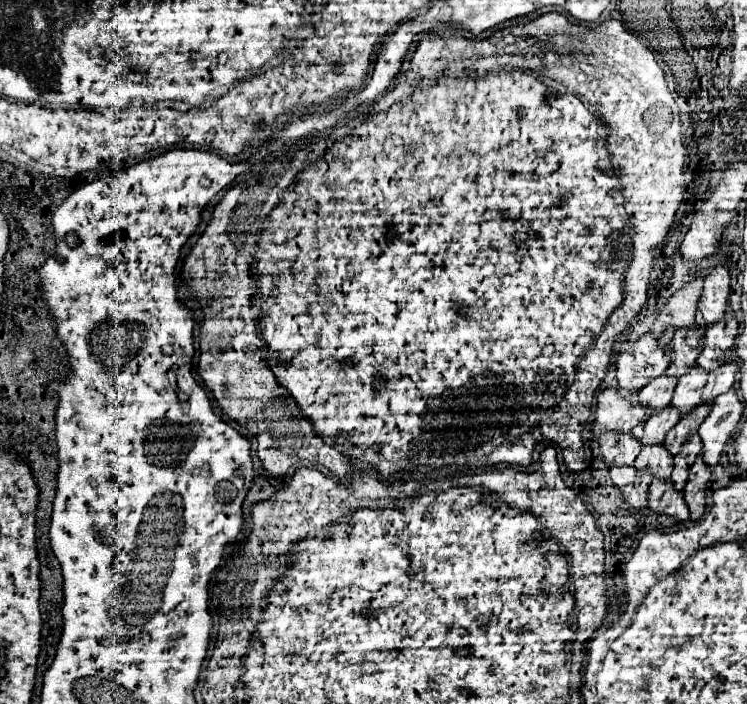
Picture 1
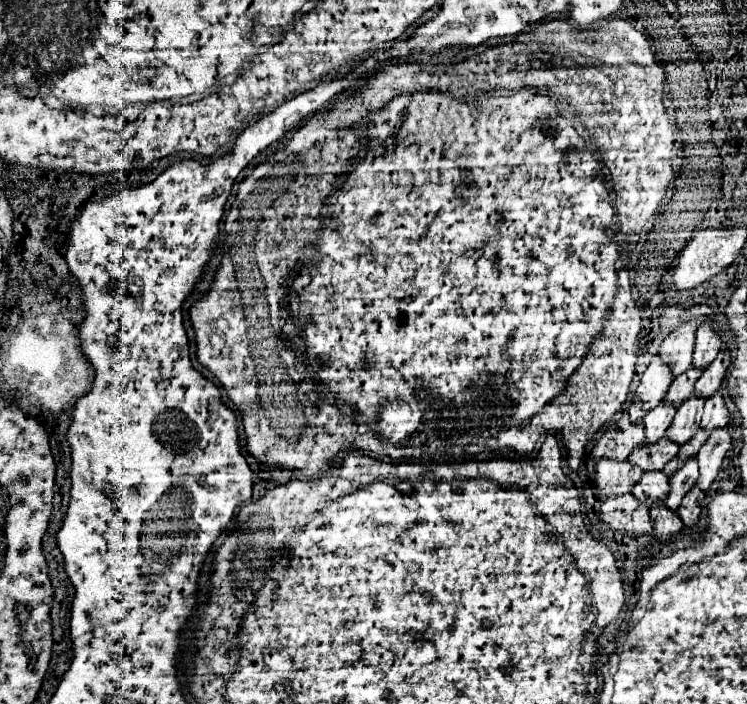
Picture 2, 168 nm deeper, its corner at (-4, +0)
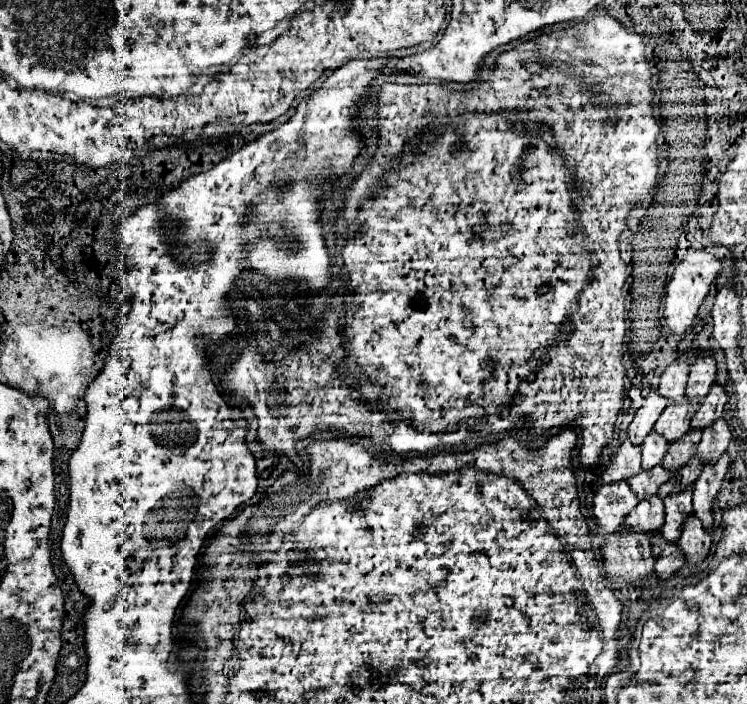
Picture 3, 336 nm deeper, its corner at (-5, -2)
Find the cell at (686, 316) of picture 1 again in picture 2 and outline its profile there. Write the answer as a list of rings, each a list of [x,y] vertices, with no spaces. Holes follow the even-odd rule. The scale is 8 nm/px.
[[[690,319],[682,323],[678,329],[670,331],[662,345],[660,345],[660,357],[666,365],[670,365],[672,373],[682,373],[692,365],[692,353],[694,353],[694,335],[698,329],[698,321]]]

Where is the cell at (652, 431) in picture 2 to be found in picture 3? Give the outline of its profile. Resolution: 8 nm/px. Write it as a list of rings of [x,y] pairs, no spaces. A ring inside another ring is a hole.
[[[653,431],[651,435],[647,435],[647,443],[643,443],[643,469],[653,469],[657,467],[665,453],[669,451],[669,443],[663,443],[663,437]]]

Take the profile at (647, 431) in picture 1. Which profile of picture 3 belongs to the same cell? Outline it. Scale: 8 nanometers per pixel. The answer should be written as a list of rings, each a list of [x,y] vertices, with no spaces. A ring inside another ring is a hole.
[[[653,467],[651,471],[641,471],[635,479],[629,479],[631,491],[637,495],[637,499],[645,501],[657,493],[657,489],[667,483],[673,475],[669,471],[663,471],[663,467]]]

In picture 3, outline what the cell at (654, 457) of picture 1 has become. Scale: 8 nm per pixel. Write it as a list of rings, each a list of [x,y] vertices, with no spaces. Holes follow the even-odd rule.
[[[653,495],[647,501],[641,501],[623,521],[623,527],[635,533],[653,535],[659,533],[663,527],[663,499],[659,495]]]

